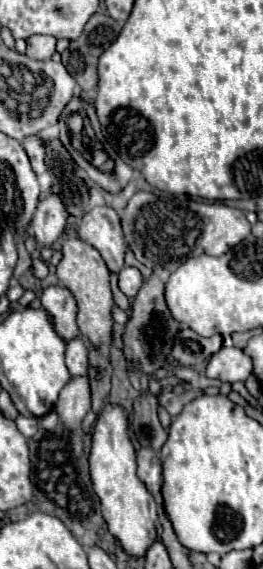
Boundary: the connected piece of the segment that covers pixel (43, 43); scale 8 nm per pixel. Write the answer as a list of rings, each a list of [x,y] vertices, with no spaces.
[[[30,36],[26,40],[28,50],[26,56],[34,60],[50,60],[52,54],[56,52],[56,38],[54,36]]]

